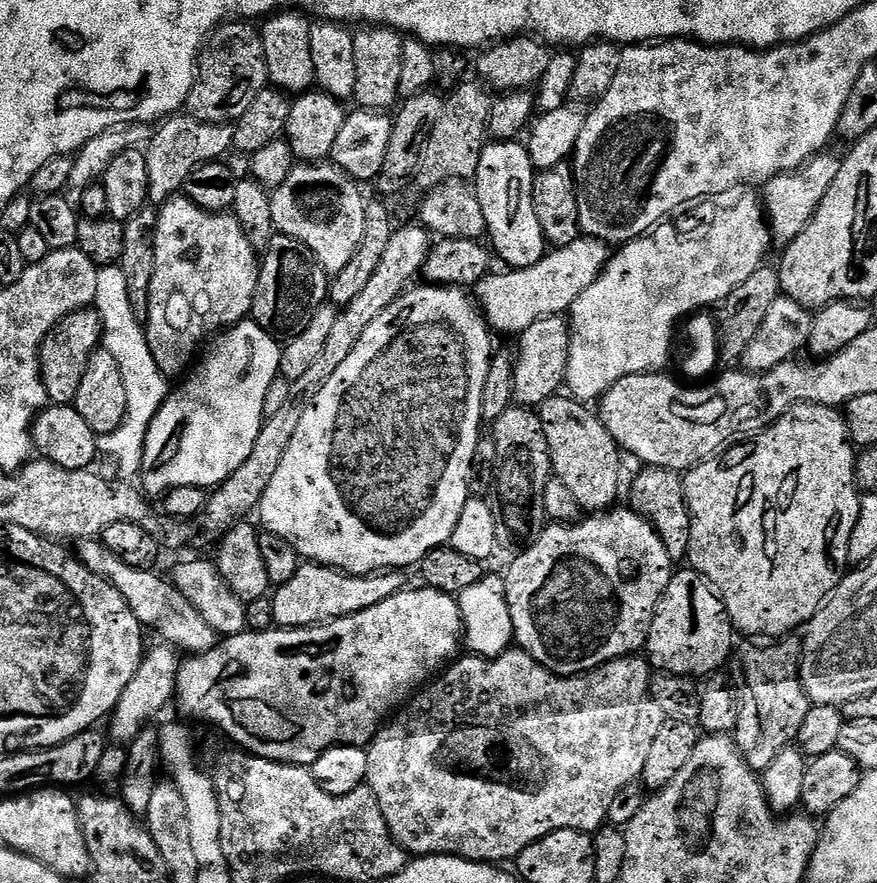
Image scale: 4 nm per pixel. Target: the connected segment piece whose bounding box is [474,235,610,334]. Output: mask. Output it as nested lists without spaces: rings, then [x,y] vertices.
[[[581,235],[580,239],[570,242],[565,248],[553,247],[534,266],[493,271],[483,276],[474,285],[474,300],[493,333],[519,334],[539,319],[563,317],[582,290],[586,290],[586,286],[593,284],[603,274],[609,259],[609,245],[592,236]]]

